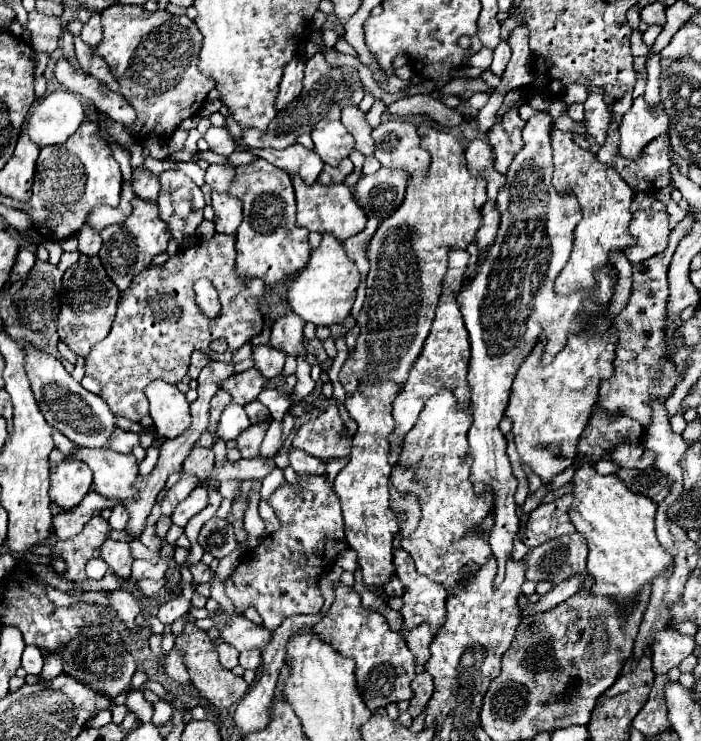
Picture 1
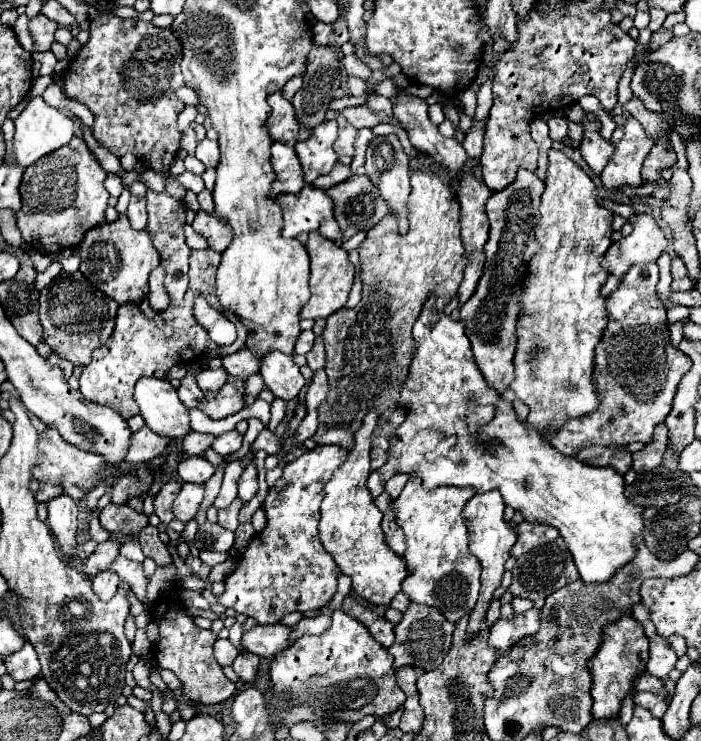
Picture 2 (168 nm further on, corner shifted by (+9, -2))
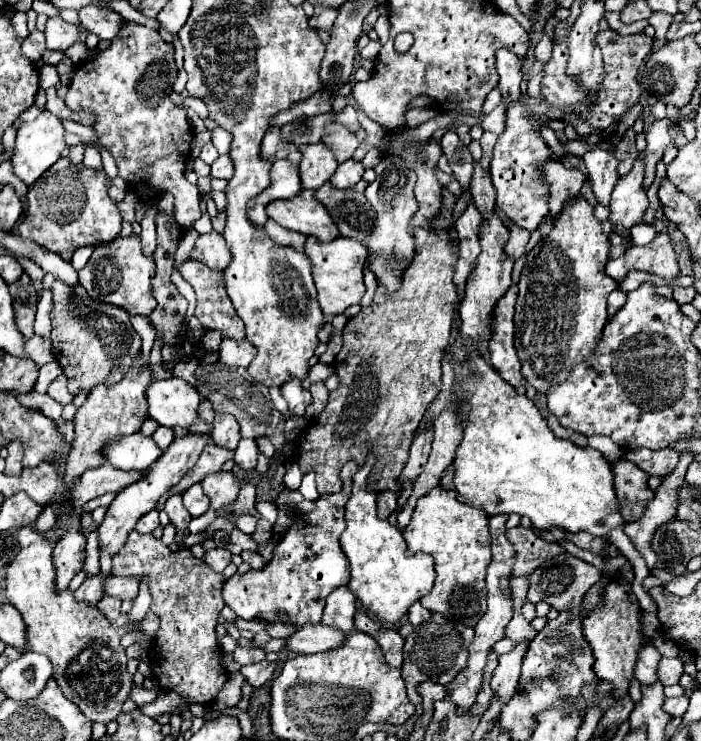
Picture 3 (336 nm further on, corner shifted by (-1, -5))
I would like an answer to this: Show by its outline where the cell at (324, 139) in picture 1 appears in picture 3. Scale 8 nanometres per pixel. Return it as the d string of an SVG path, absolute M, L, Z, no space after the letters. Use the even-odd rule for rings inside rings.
M324 143L302 145L300 151L302 151L302 159L298 171L300 171L302 189L318 189L334 175L338 161L334 159L334 153Z

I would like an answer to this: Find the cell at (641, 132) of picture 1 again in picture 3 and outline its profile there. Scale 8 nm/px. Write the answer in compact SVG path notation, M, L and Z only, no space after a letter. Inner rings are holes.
M638 159L632 171L626 177L620 177L612 191L608 221L612 223L612 231L620 235L626 245L632 243L630 229L642 223L644 213L648 209L648 197L642 191L642 179L644 179L642 159Z

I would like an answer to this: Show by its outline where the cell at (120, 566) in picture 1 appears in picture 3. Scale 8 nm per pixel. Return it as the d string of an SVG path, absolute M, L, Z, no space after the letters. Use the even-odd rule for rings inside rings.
M102 597L96 607L98 607L98 611L100 611L108 621L112 621L112 623L114 623L114 621L118 619L118 615L120 615L120 603L118 603L118 599Z

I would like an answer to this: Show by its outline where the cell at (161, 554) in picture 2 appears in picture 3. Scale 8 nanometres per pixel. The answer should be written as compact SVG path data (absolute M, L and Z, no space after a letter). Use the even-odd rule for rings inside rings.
M132 531L122 551L112 557L112 575L136 579L148 577L148 589L152 595L150 611L160 619L160 629L148 653L154 681L158 681L162 689L186 697L190 703L206 705L214 701L228 677L220 665L220 645L214 633L224 607L224 575L196 559L190 549L172 553L160 539L138 531Z

